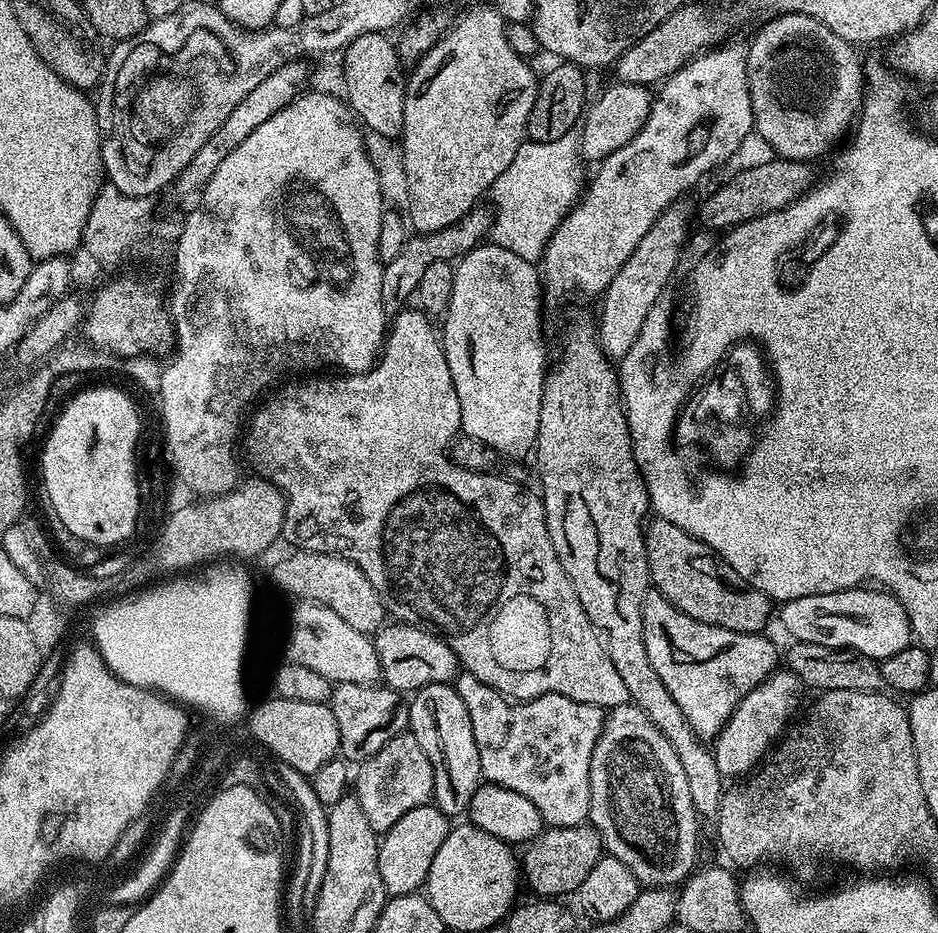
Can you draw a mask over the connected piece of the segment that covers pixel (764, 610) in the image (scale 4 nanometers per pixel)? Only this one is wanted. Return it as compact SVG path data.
M659 518L647 521L644 545L651 587L663 594L678 610L682 610L682 614L703 624L735 632L760 634L765 631L768 619L774 616L774 601L762 594L762 590L750 586L750 582L746 582L746 578L742 578L738 570L716 555L710 546L686 534L686 530L678 530L674 522Z

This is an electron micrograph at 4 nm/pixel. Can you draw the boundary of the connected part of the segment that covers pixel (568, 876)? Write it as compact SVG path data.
M583 823L574 827L547 827L541 831L522 854L522 876L525 883L540 898L562 898L570 892L575 893L586 880L586 875L604 854L601 836L596 828Z

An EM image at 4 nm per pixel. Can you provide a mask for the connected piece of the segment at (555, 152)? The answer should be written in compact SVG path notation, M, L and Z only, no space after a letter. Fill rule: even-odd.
M563 135L553 144L526 140L489 188L488 198L492 200L494 215L491 241L526 261L537 263L543 257L554 229L581 197L585 183L581 142L578 138L573 139L572 148L568 148L569 142L569 135Z

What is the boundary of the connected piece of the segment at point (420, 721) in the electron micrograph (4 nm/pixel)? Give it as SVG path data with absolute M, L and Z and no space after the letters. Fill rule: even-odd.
M431 684L425 688L418 688L411 693L408 700L408 728L412 735L418 738L418 746L429 751L428 757L434 770L432 800L436 807L442 809L450 818L463 817L470 806L470 798L474 798L482 783L478 762L478 742L474 742L474 726L470 726L470 710L466 710L466 702L456 693L452 684Z

